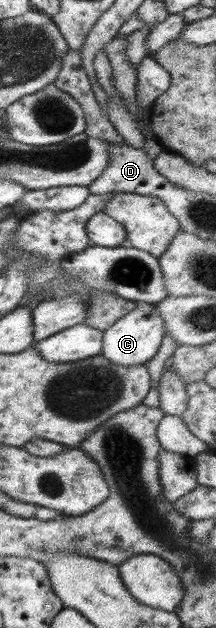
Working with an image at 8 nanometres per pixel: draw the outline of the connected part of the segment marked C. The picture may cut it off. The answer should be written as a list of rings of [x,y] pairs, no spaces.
[[[138,303],[103,332],[100,355],[122,367],[146,364],[157,353],[163,335],[163,320],[157,314],[155,304]]]

